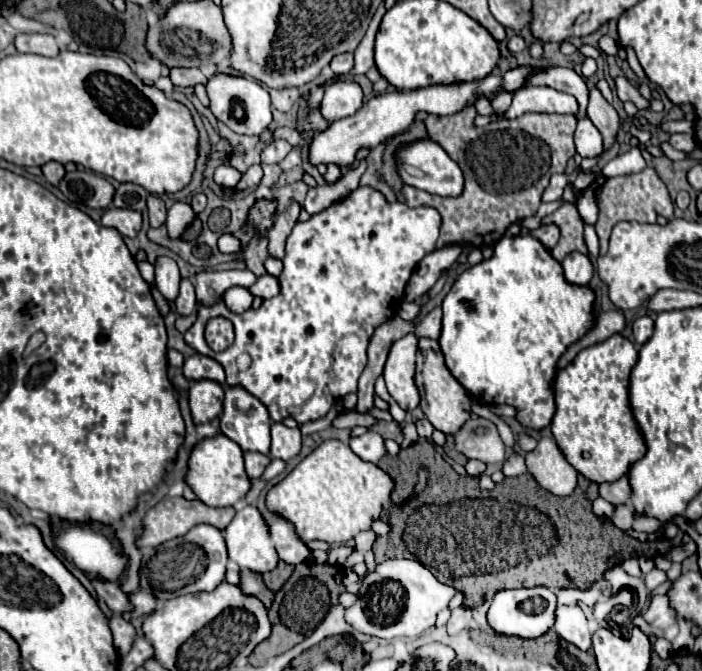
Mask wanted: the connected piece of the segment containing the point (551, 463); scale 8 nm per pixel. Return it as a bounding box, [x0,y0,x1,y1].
[525,437,577,497]

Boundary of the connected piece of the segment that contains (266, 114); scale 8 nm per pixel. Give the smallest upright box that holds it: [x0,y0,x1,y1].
[205,73,271,135]

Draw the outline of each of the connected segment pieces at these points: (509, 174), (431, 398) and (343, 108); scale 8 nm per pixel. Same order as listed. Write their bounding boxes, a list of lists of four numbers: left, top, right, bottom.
[[401,105,577,249],[415,339,471,435],[321,81,363,121]]

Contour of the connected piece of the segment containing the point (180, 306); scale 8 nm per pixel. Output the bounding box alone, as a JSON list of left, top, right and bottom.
[175,279,195,315]

